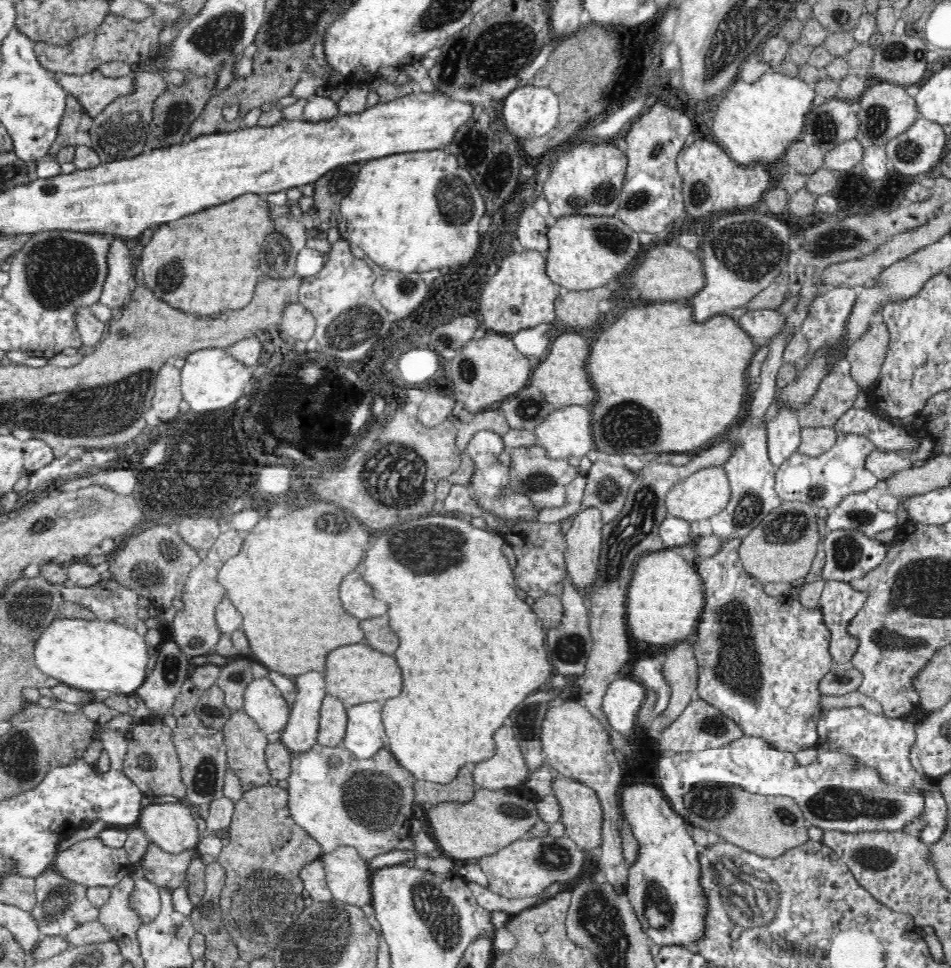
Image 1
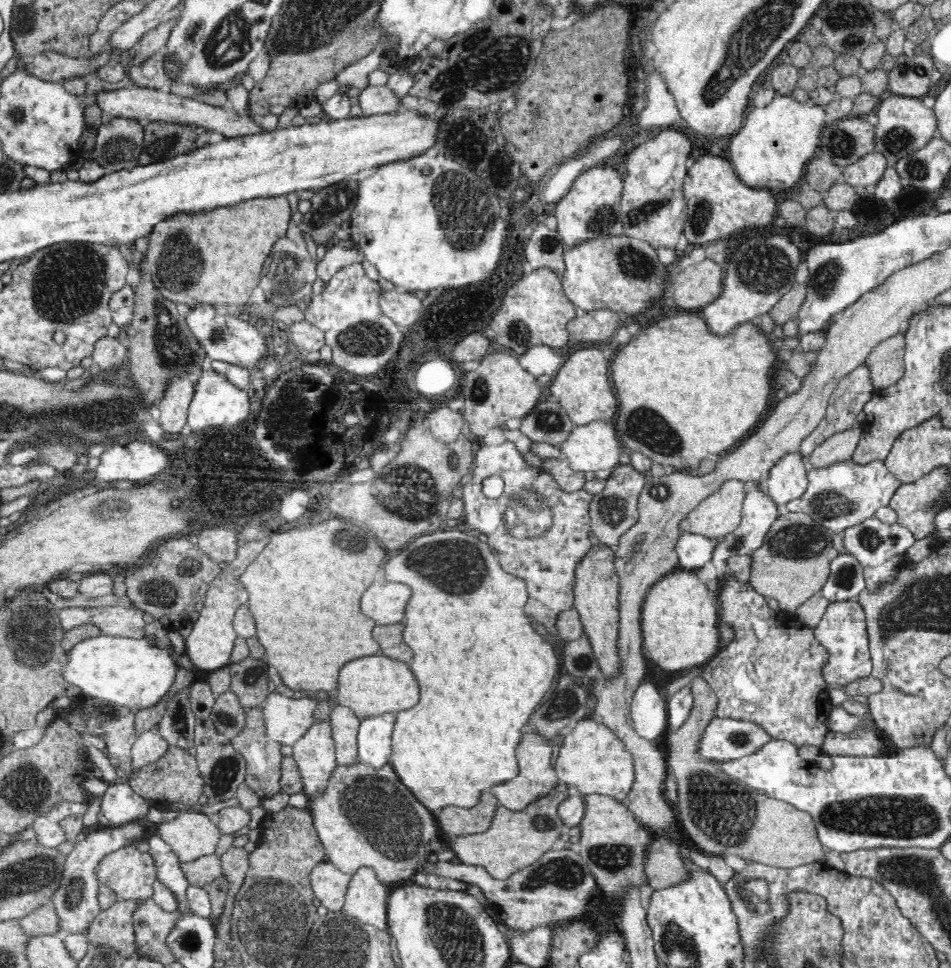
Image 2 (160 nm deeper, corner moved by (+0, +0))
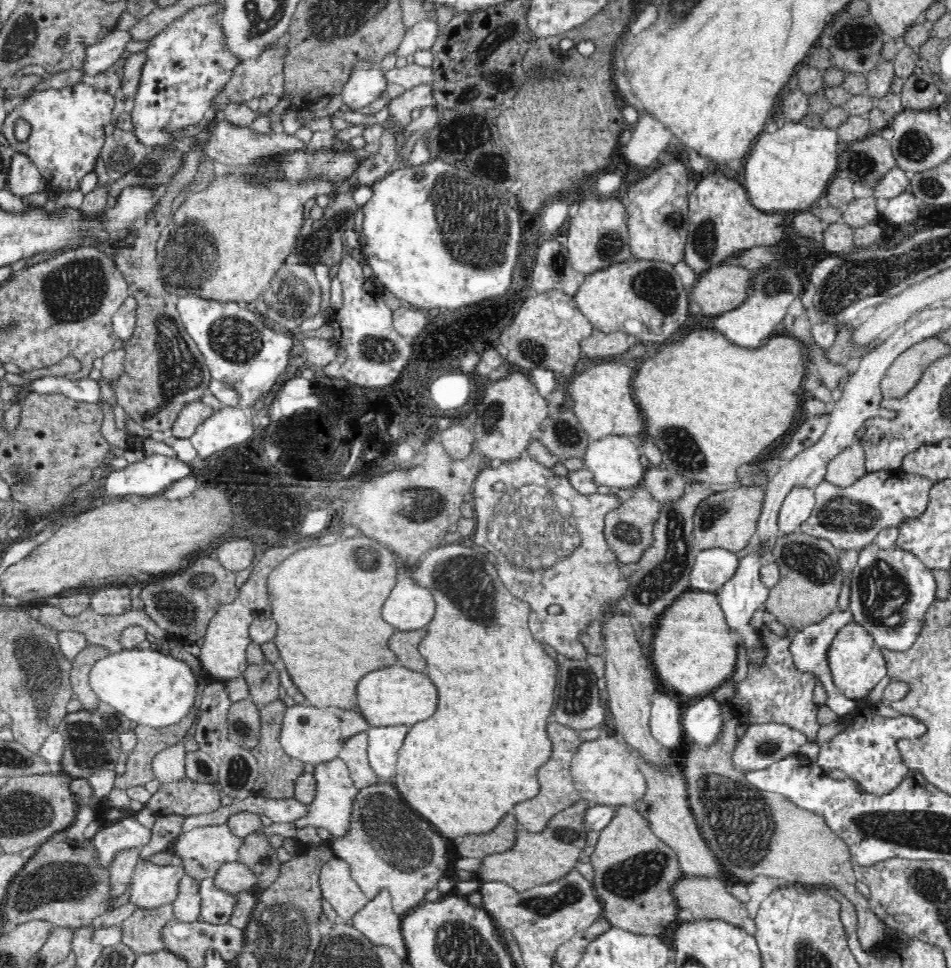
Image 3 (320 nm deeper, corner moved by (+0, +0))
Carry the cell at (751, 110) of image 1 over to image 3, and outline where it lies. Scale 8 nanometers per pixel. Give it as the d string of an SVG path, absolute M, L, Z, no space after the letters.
M786 122L776 132L758 134L746 156L743 187L749 201L762 212L815 211L818 198L824 196L828 182L838 173L838 144L835 130L808 128L806 124Z

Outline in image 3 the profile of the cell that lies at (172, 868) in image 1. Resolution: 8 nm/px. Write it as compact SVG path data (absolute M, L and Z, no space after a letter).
M239 862L224 864L212 877L214 877L214 883L220 889L235 894L238 894L238 892L252 893L254 886L258 884L258 877L254 877L254 873Z

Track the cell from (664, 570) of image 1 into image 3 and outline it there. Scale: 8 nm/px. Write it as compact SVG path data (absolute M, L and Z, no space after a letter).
M686 588L670 602L670 608L662 615L660 628L654 630L654 654L652 660L656 666L656 673L660 676L664 688L670 692L678 692L693 701L710 696L724 680L734 674L736 660L738 660L738 640L733 631L730 631L724 611L718 603L715 593L704 592L701 589Z

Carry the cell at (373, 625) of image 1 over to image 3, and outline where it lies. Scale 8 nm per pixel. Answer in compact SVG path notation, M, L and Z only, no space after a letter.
M396 630L388 640L388 647L396 653L399 664L410 670L424 673L426 661L418 650L418 642L422 640L422 636L423 631L421 630L410 630L408 632Z

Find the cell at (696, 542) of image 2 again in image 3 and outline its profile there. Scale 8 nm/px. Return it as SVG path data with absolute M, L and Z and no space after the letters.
M722 548L696 551L696 562L690 572L691 588L716 593L730 580L738 568L739 554Z

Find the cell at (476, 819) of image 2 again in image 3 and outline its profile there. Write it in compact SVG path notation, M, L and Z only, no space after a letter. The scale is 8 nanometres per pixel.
M508 812L492 832L462 836L454 840L454 846L457 847L459 856L478 860L482 860L487 853L506 853L514 844L517 825L514 814Z

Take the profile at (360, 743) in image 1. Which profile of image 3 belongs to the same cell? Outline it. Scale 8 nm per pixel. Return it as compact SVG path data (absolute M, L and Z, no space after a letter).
M380 725L367 731L367 759L380 780L395 776L399 750L409 730L405 725Z

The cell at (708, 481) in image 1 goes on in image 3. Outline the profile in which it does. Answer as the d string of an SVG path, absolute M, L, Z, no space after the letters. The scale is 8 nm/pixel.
M742 486L736 490L712 493L707 497L695 511L692 546L696 551L722 548L739 555L744 553L757 533L758 518L764 503L763 486Z

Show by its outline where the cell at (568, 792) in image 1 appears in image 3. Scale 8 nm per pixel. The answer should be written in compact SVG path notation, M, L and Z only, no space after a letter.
M615 805L614 816L602 828L596 850L590 856L593 887L610 926L642 936L662 936L666 924L678 920L680 908L672 888L682 876L678 855L652 831L650 823L629 805Z

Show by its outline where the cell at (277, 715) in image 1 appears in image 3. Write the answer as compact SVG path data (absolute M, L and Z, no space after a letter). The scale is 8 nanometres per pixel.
M314 706L287 707L279 740L283 750L290 757L305 764L320 764L324 760L339 757L343 742L356 733L367 733L371 728L358 711L338 709L327 706L330 710L320 710Z

